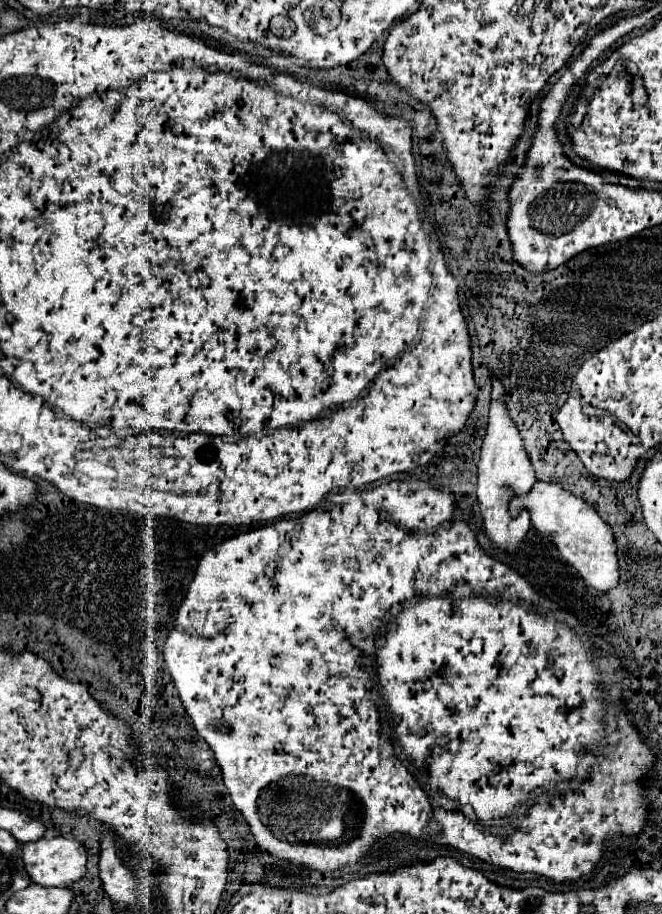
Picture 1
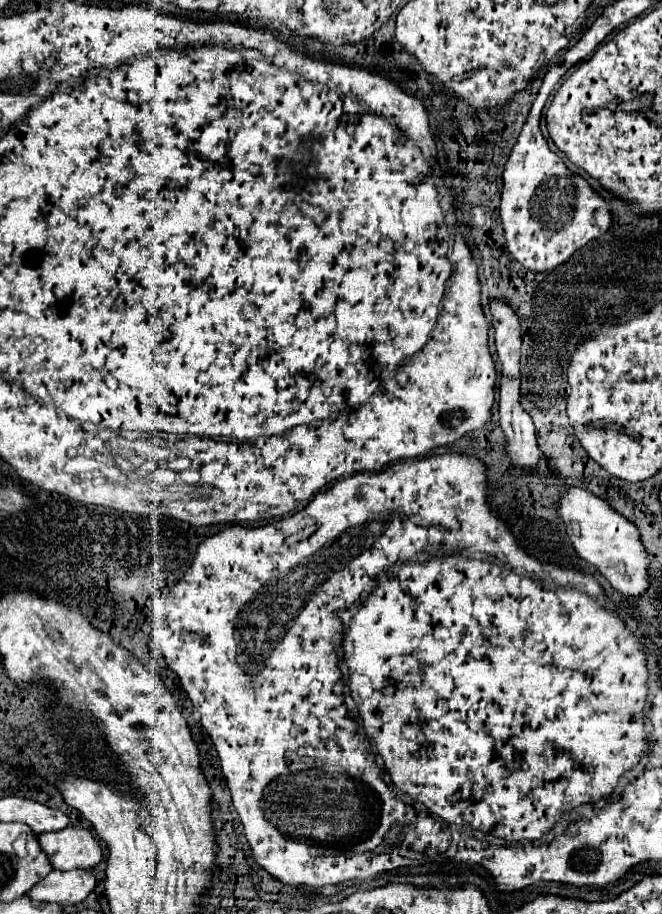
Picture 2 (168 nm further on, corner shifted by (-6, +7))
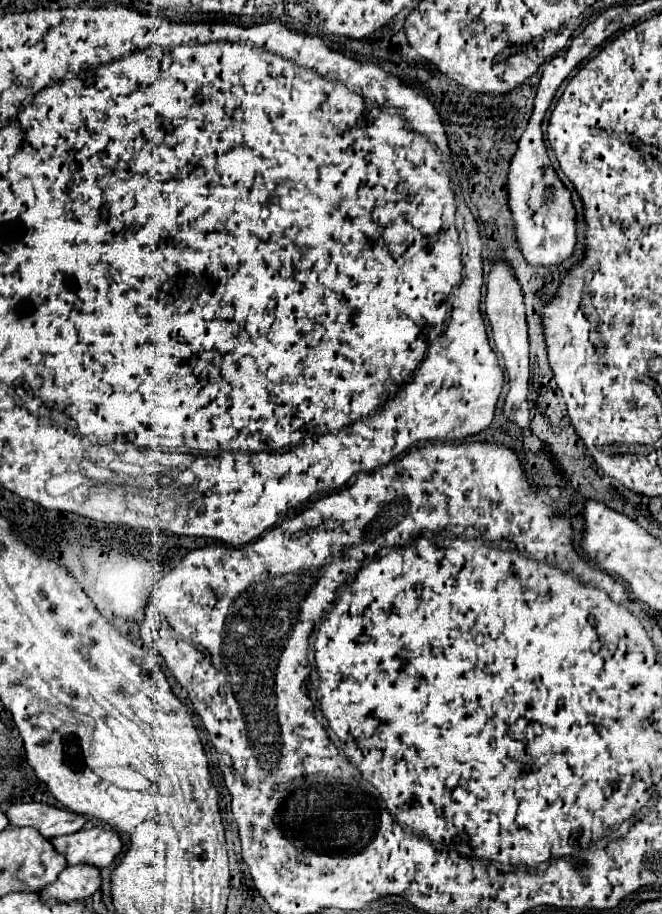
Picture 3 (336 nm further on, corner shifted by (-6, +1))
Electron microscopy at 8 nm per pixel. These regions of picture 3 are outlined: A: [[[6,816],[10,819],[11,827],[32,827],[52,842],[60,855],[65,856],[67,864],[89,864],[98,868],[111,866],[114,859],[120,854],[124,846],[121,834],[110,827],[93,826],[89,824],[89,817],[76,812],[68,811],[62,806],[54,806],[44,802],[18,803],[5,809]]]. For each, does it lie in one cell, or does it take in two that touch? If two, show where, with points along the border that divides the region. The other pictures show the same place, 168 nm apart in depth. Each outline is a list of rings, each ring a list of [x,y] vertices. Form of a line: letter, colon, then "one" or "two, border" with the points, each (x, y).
A: two, border (88, 825), (72, 833), (65, 833), (50, 839)

